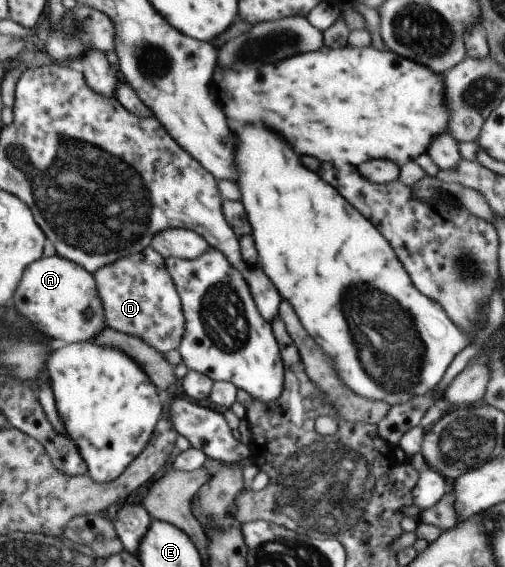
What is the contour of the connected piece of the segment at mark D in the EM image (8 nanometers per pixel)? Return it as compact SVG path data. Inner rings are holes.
M151 245L139 253L116 259L113 263L107 263L99 270L92 272L97 275L97 287L101 287L101 303L105 303L105 319L109 319L109 328L112 330L142 339L149 347L154 347L161 354L171 349L177 349L183 338L183 309L177 295L176 284L167 269L163 265L163 257L155 251Z

